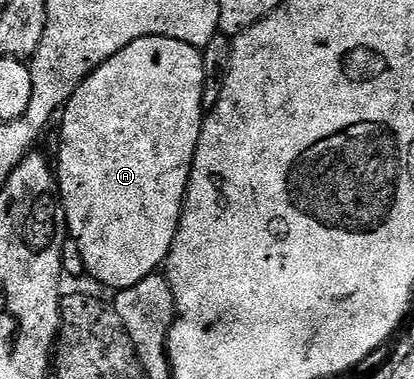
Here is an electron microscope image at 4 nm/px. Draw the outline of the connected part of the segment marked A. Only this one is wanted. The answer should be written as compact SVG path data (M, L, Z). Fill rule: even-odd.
M141 37L141 41L133 41L133 45L125 45L121 53L113 53L109 61L96 67L91 76L73 93L73 97L62 108L63 128L59 131L59 163L57 159L57 178L59 194L63 207L67 211L67 230L75 246L84 258L86 274L97 281L103 281L117 292L137 285L137 281L145 281L145 277L156 274L166 264L167 254L175 240L175 234L181 221L183 202L187 196L187 186L191 176L191 166L197 153L197 141L201 137L201 129L205 112L203 109L203 90L205 89L205 69L203 68L203 52L193 45L185 45L185 41L177 41L173 37Z

